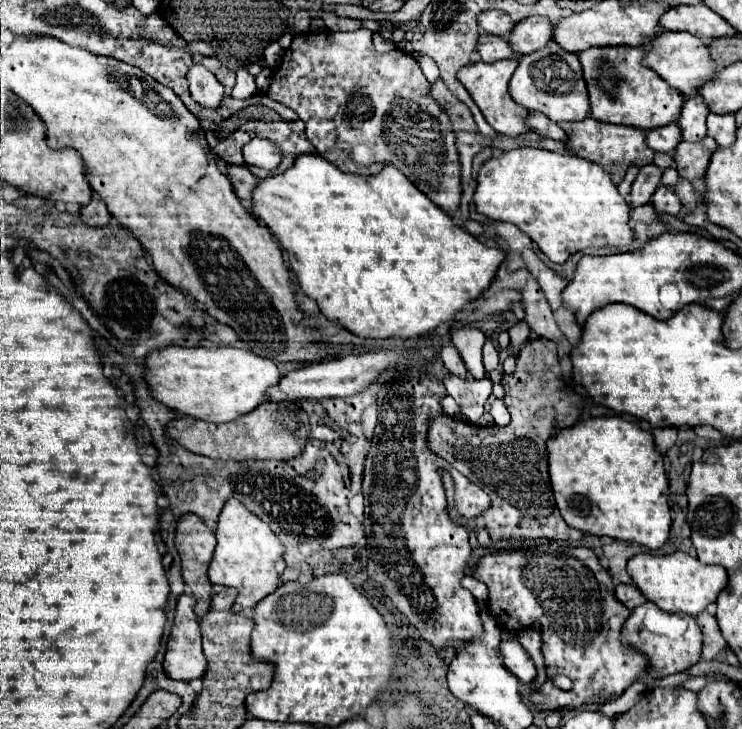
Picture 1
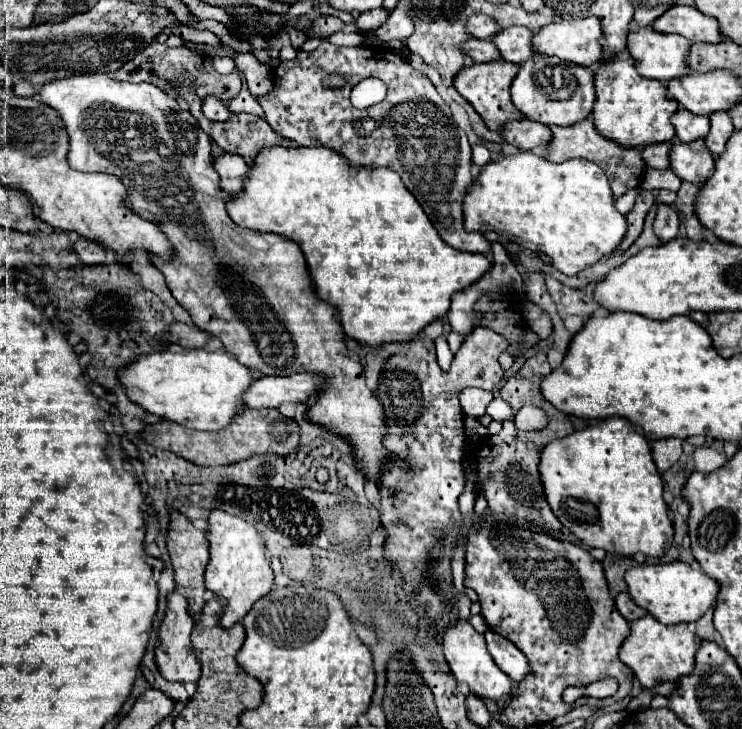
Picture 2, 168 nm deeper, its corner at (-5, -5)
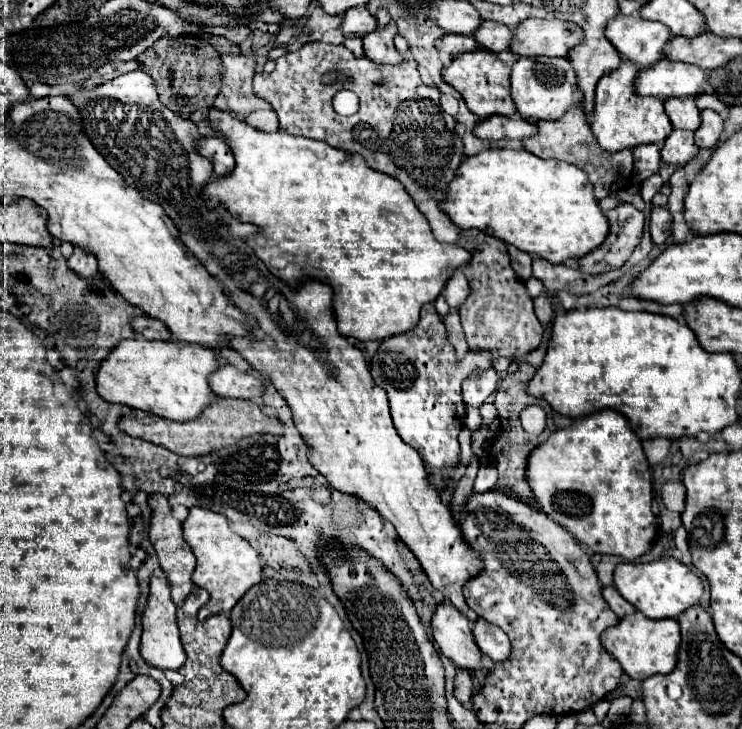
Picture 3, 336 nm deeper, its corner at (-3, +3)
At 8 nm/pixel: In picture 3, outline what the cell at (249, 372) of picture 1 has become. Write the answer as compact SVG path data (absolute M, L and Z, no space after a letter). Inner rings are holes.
M129 339L119 343L97 371L99 395L113 403L123 403L133 409L151 411L171 421L193 421L213 401L209 377L223 361L209 347L189 345L179 341L147 341Z

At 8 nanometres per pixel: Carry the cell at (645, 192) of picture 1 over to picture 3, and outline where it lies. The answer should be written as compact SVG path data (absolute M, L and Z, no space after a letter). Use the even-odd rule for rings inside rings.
M625 203L615 207L607 211L607 219L611 223L611 231L607 235L609 239L587 257L579 259L581 269L589 275L621 267L641 239L645 217L643 211L639 211L635 205Z

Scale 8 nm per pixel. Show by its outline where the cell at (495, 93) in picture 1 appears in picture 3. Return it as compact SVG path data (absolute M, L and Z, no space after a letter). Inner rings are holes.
M479 49L473 53L463 53L457 55L445 69L443 69L443 79L447 83L451 83L451 87L455 87L467 107L471 107L471 111L475 111L475 115L479 115L479 119L491 117L491 115L515 115L515 103L511 101L509 95L509 75L511 75L511 67L517 61L517 55L511 51L505 53L493 53L487 49Z

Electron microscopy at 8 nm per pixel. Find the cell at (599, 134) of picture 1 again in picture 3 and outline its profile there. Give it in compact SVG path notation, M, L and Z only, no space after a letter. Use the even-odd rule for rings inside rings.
M571 107L565 117L557 119L557 121L535 121L535 125L539 127L539 133L535 137L529 137L523 141L523 147L531 153L535 153L537 157L543 159L561 159L567 163L577 165L579 169L587 171L593 187L595 187L595 197L603 199L611 193L619 193L623 189L627 189L631 185L631 177L633 177L633 155L631 149L623 149L617 153L609 153L605 149L599 147L597 139L593 137L591 129L589 129L589 121L587 115L583 111L583 107Z

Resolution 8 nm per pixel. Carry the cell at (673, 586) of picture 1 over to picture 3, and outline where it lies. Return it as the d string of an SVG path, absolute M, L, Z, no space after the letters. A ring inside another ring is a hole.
M655 559L649 563L621 563L615 569L617 591L635 605L649 619L677 619L685 609L699 603L703 595L703 581L685 563L677 559Z

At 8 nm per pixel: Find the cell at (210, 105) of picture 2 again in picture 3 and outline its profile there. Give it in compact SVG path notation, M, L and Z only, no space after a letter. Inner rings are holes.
M215 107L209 109L209 121L211 121L211 127L215 131L221 131L229 139L229 147L231 147L237 163L235 163L235 173L231 173L229 177L223 177L223 179L215 179L215 181L211 181L207 185L207 199L211 199L211 203L223 203L235 219L239 219L243 223L255 223L257 227L261 227L261 233L251 237L247 243L251 243L257 257L279 279L287 281L289 285L297 285L303 279L303 275L307 275L307 277L313 277L313 279L319 279L319 281L331 285L333 293L335 293L333 295L333 309L335 309L335 315L337 315L337 327L345 337L355 337L359 341L369 341L369 339L385 339L389 335L399 335L399 333L405 333L405 331L413 329L417 325L417 321L419 321L419 309L425 303L433 303L439 297L439 293L443 291L445 283L451 277L451 271L457 269L457 267L463 267L463 265L467 265L471 261L471 253L467 249L457 247L457 245L439 243L433 237L427 219L423 217L423 213L419 213L419 209L415 207L411 195L407 195L405 187L395 177L371 169L361 155L349 153L349 151L343 151L343 149L335 149L329 143L315 141L315 139L309 139L309 137L295 137L295 135L289 135L289 133L285 133L281 129L275 131L275 133L265 133L265 131L253 129L245 121L235 119L231 113L215 109Z

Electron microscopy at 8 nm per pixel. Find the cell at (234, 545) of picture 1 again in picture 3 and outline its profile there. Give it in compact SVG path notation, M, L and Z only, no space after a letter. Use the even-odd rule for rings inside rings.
M203 507L189 509L189 517L183 523L183 537L187 539L197 557L193 583L207 589L211 595L209 603L197 613L201 621L217 613L231 613L231 609L245 595L245 591L263 581L259 553L249 545L249 541L245 541L229 527L229 519L225 515Z

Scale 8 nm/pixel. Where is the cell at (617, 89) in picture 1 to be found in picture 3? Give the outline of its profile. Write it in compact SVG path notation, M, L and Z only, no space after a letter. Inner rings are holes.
M623 61L615 71L603 75L597 83L595 107L589 115L589 123L599 145L611 153L619 149L633 149L643 143L663 143L673 131L673 125L663 111L663 101L659 97L645 97L635 91L637 75L639 67L631 61Z

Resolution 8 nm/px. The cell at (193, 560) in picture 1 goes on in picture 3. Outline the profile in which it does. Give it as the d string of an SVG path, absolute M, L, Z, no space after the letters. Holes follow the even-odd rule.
M153 493L149 497L149 505L153 509L153 519L151 519L151 529L149 529L149 539L157 551L161 569L167 573L167 579L171 583L171 599L177 605L183 605L187 595L193 591L193 571L195 571L195 553L183 539L183 523L171 515L171 505L161 493Z

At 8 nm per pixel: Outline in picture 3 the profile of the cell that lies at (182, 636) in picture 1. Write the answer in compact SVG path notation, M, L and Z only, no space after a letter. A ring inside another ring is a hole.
M151 577L151 593L147 601L147 609L143 613L143 635L141 635L141 655L143 659L157 669L181 669L187 661L187 653L183 649L179 629L177 629L177 605L171 601L171 589L165 577Z

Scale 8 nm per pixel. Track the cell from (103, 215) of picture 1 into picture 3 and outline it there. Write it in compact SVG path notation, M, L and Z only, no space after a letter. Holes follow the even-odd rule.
M75 247L73 255L67 259L67 265L75 273L79 273L83 277L95 277L99 273L97 271L97 259L95 259L95 255L89 253L89 251L83 251L81 247Z

